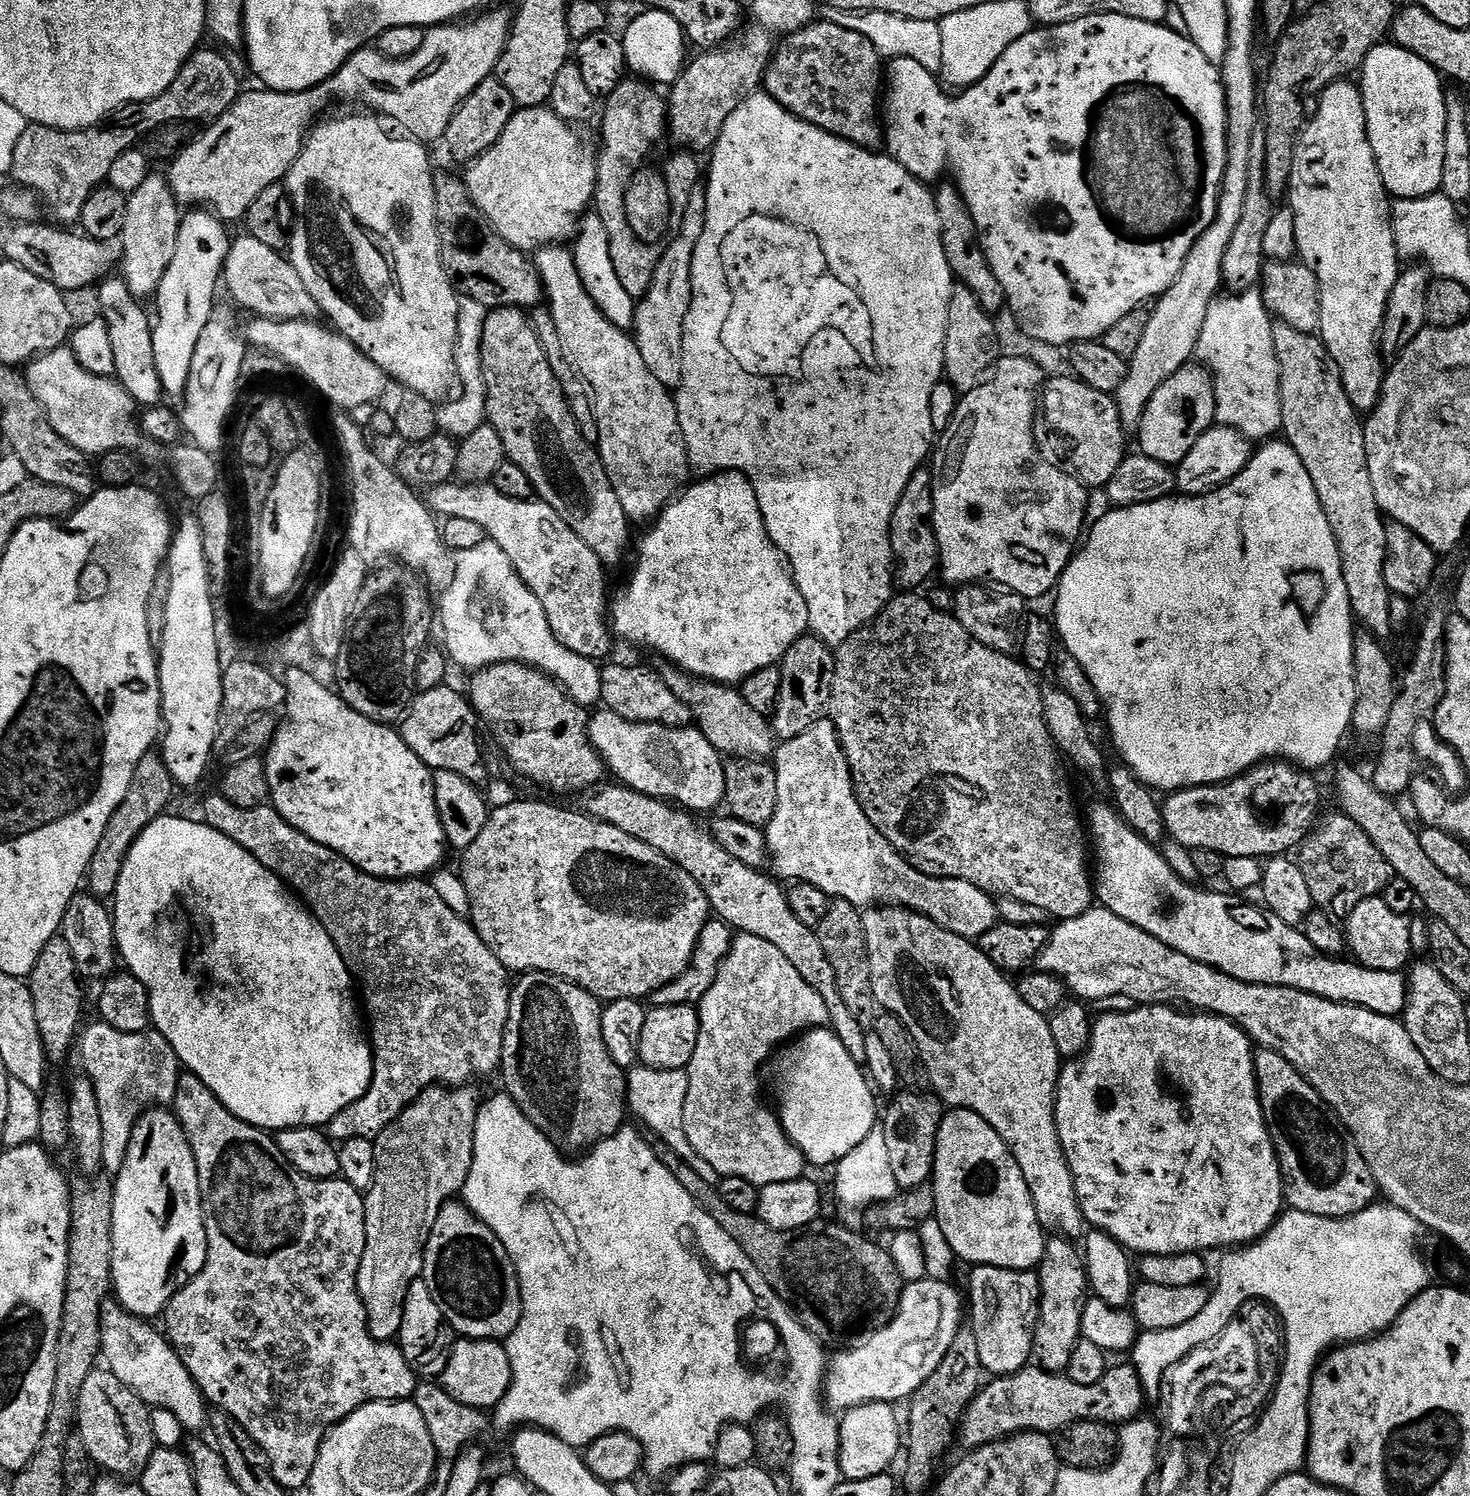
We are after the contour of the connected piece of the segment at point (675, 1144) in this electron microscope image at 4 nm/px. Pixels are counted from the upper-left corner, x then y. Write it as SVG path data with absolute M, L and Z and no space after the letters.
M637 1066L627 1073L628 1091L626 1104L632 1112L657 1136L659 1143L669 1147L674 1153L686 1162L687 1166L695 1171L703 1179L712 1185L719 1185L722 1177L716 1173L714 1166L710 1166L690 1146L690 1138L686 1138L686 1126L684 1125L684 1111L686 1110L686 1090L688 1089L687 1071L678 1070L654 1070Z

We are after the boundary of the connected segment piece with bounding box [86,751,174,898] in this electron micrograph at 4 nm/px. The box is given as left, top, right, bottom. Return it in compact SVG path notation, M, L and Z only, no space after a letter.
M155 751L146 753L138 770L134 770L134 778L130 778L130 790L126 790L122 806L114 810L114 818L110 818L106 834L102 834L102 842L98 842L98 850L94 850L94 858L90 858L86 888L92 895L101 898L115 897L118 878L122 878L122 866L126 866L126 858L134 842L138 842L146 826L150 826L169 811L168 803L172 800L172 788L174 789L174 781L163 755Z

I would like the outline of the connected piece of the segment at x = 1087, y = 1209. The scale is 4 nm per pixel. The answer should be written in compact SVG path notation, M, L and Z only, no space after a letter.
M1146 1004L1143 1006L1133 1006L1128 1012L1106 1013L1097 1015L1092 1025L1092 1033L1088 1042L1088 1049L1079 1058L1072 1058L1067 1061L1060 1069L1060 1077L1056 1083L1056 1129L1058 1138L1062 1142L1062 1150L1066 1162L1070 1166L1070 1174L1074 1178L1074 1190L1080 1203L1080 1212L1084 1215L1085 1221L1095 1231L1110 1234L1129 1253L1139 1254L1140 1256L1173 1256L1174 1254L1186 1254L1187 1252L1198 1252L1208 1254L1211 1248L1224 1248L1220 1250L1232 1250L1237 1246L1247 1246L1264 1236L1280 1219L1282 1209L1285 1207L1284 1199L1284 1179L1280 1173L1280 1163L1276 1157L1276 1151L1272 1145L1272 1139L1268 1133L1268 1127L1264 1122L1264 1115L1260 1106L1260 1095L1256 1085L1256 1071L1254 1070L1254 1045L1252 1039L1240 1029L1234 1022L1230 1022L1221 1016L1211 1014L1193 1014L1188 1010L1177 1010L1167 1004Z

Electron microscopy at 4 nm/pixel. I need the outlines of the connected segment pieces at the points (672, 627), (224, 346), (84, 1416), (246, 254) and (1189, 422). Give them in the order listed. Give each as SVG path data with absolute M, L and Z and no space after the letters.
M717 472L707 478L700 478L697 484L689 483L671 503L665 505L651 528L652 532L646 533L636 544L636 565L632 568L632 577L629 578L628 585L625 586L624 592L618 593L610 600L610 628L619 639L621 636L628 644L641 644L642 647L665 656L669 665L681 668L690 676L711 680L717 684L736 686L758 670L779 665L786 650L790 650L796 639L809 631L806 598L802 598L784 557L768 536L762 510L758 506L758 494L754 494L754 486L750 486L750 482L740 472Z
M213 311L210 322L206 322L206 330L202 330L202 338L198 338L194 362L190 362L190 378L182 397L182 419L187 439L195 447L213 454L219 453L224 444L224 427L236 404L236 391L242 383L242 362L246 355L245 341L241 333L240 336L236 333L231 314L220 311Z
M97 1370L86 1378L82 1385L82 1394L78 1394L78 1414L76 1415L78 1433L85 1443L85 1450L91 1463L103 1470L109 1476L117 1478L136 1478L143 1472L144 1467L150 1462L152 1452L157 1448L154 1434L150 1430L150 1408L143 1404L114 1374L107 1370Z
M241 234L228 246L228 257L222 273L223 287L228 287L232 300L240 308L252 312L253 317L266 320L302 320L317 315L318 309L310 290L306 290L298 270L285 253L270 250L258 238Z
M1186 363L1162 382L1154 398L1150 398L1138 429L1139 451L1163 464L1178 465L1204 431L1217 423L1216 415L1216 385L1211 372L1199 363Z

